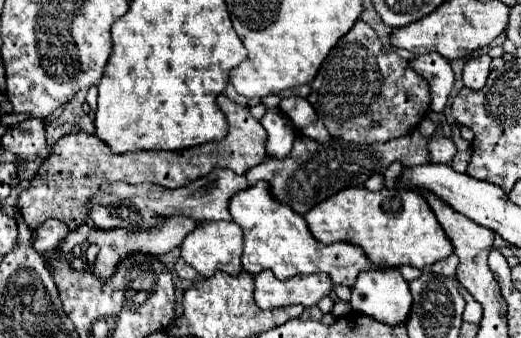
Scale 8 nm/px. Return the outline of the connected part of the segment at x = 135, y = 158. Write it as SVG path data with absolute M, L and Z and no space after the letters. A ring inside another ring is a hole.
M225 95L217 97L217 105L225 113L229 121L229 133L221 141L203 143L197 147L189 147L183 151L131 151L131 153L113 153L109 145L105 145L97 135L89 135L87 131L75 131L63 135L53 147L49 157L43 159L39 171L29 181L29 187L21 191L17 197L17 207L23 215L23 221L29 229L37 229L47 219L61 219L71 229L77 229L89 217L93 205L89 205L91 197L101 191L103 183L153 183L167 189L185 185L187 181L209 173L213 167L231 167L235 173L243 175L253 165L265 161L265 129L257 119L251 117L249 109L235 105Z

